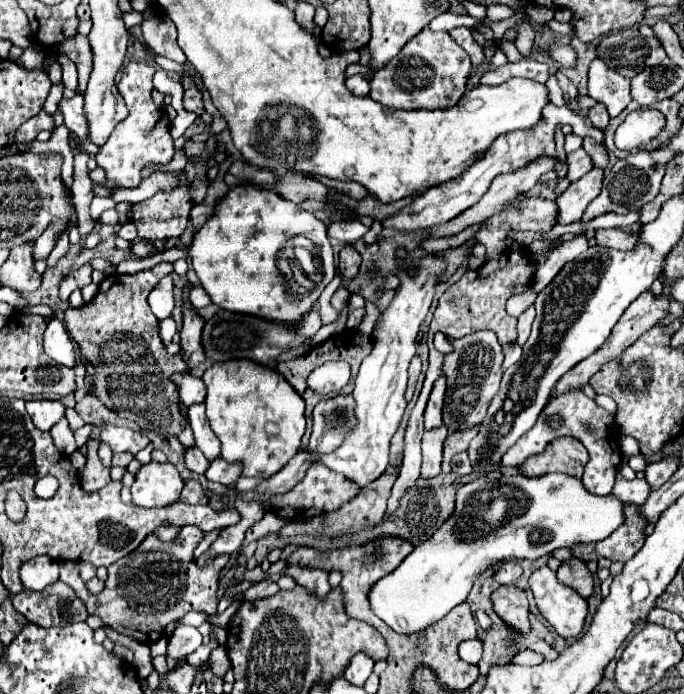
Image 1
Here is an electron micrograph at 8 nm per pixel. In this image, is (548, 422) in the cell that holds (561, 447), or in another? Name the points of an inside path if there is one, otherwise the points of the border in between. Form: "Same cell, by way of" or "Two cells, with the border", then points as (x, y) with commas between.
Two cells, with the border (534, 455), (541, 454), (546, 449), (546, 446), (556, 438), (571, 436), (582, 442), (586, 447), (588, 456)

